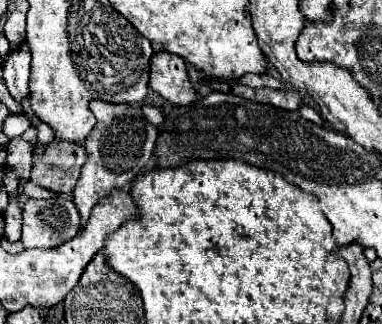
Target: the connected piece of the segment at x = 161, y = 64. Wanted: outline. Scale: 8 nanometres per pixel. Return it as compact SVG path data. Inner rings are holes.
M159 52L151 58L151 78L149 86L159 92L165 100L177 106L193 104L199 100L199 94L195 92L185 62L177 54Z

